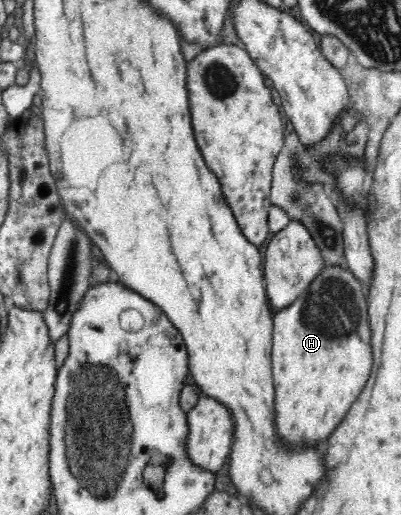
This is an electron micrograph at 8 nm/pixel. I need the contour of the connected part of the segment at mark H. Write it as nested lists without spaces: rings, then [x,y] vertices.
[[[343,265],[324,266],[309,284],[306,291],[301,294],[289,307],[279,310],[273,314],[272,327],[272,375],[275,381],[275,415],[277,415],[277,431],[279,437],[289,445],[289,447],[299,447],[299,445],[313,445],[313,443],[324,443],[333,433],[333,430],[344,421],[353,402],[366,387],[372,371],[372,346],[370,345],[370,323],[368,316],[368,299],[366,289],[362,283],[353,275],[353,272]]]

